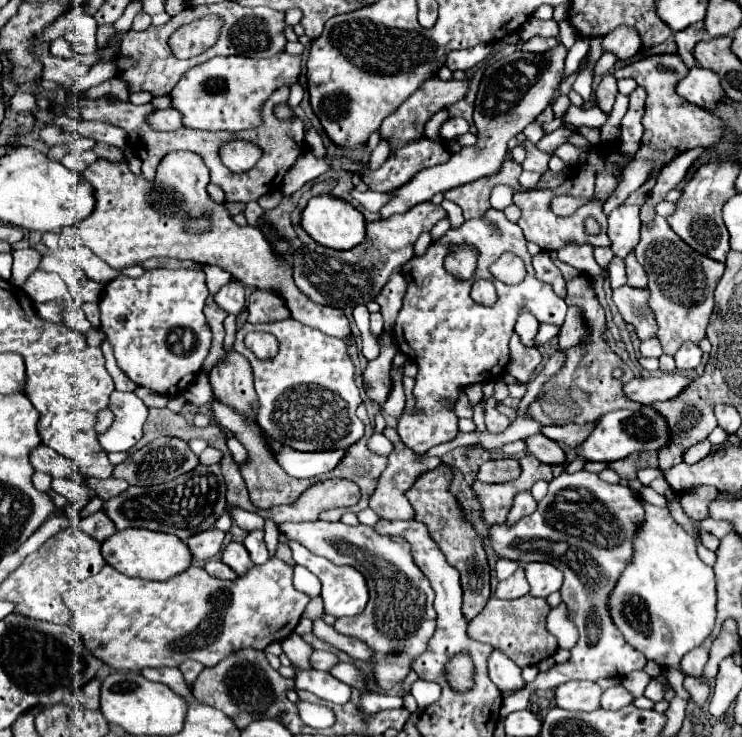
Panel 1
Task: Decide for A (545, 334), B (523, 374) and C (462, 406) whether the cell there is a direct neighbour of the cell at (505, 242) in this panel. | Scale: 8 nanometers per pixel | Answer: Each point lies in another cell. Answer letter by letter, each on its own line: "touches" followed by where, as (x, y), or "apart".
A: touches (550, 324)
B: touches (510, 351)
C: touches (455, 404)

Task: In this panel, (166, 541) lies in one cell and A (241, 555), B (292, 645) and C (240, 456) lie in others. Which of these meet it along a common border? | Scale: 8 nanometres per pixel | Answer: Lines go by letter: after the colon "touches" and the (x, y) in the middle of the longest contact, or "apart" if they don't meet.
A: apart
B: apart
C: apart

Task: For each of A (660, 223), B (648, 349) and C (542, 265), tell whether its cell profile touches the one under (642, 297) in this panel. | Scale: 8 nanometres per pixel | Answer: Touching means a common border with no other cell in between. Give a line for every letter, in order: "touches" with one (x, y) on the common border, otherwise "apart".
A: touches (653, 311)
B: touches (650, 337)
C: apart

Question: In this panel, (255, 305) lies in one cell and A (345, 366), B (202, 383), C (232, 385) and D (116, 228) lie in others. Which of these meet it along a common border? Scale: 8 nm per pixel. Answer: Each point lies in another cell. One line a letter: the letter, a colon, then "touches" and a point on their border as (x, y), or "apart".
A: touches (269, 322)
B: apart
C: apart
D: touches (279, 295)

